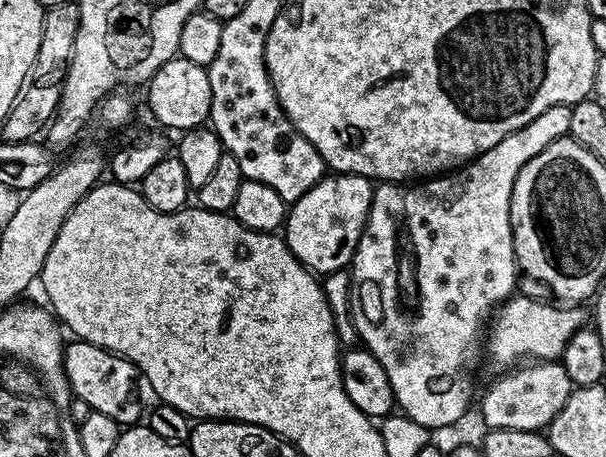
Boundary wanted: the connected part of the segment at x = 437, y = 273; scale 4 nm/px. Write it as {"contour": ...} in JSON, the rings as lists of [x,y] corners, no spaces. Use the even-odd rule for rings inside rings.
{"contour":[[[567,105],[545,109],[545,113],[533,117],[529,125],[501,137],[493,149],[485,149],[485,153],[476,155],[471,162],[450,173],[416,182],[403,189],[408,191],[401,190],[400,184],[383,181],[371,192],[367,224],[349,268],[351,327],[359,334],[363,342],[360,344],[375,354],[377,361],[381,361],[381,369],[385,369],[385,377],[389,377],[398,410],[421,429],[450,425],[472,406],[471,370],[479,363],[485,324],[492,312],[512,298],[516,290],[517,264],[511,236],[513,185],[524,165],[533,161],[541,149],[567,135],[570,112],[571,108]],[[403,215],[407,215],[411,240],[415,239],[415,255],[419,255],[423,311],[419,311],[415,319],[411,319],[411,315],[403,315],[403,323],[395,323],[395,303],[391,303],[391,295],[383,295],[383,307],[391,307],[391,311],[387,311],[387,319],[383,319],[383,315],[379,315],[379,295],[375,295],[375,291],[379,291],[379,287],[387,287],[387,291],[391,291],[391,247],[395,248],[395,219],[403,223]],[[407,339],[415,339],[415,343],[411,343],[411,351],[403,351],[403,359],[399,359],[399,347],[407,347]]]}

